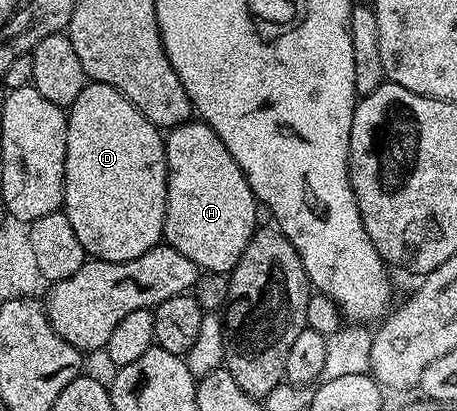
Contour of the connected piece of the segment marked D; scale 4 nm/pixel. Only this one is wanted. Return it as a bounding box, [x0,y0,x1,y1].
[62,81,166,263]

